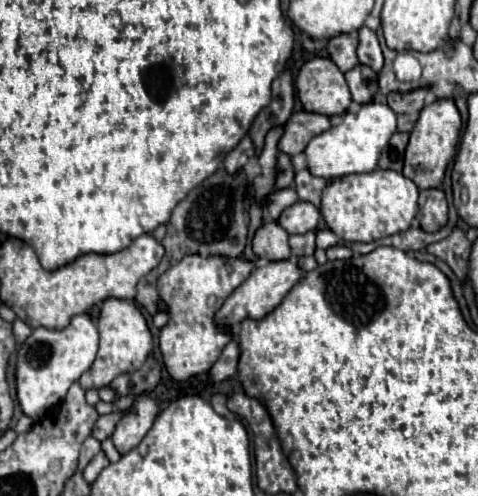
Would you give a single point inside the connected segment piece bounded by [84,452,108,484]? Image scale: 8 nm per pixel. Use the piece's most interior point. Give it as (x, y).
(99, 462)

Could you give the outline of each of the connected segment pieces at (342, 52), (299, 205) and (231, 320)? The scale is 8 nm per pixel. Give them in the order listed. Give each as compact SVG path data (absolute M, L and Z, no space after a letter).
M338 34L328 40L326 50L328 50L330 58L334 60L334 64L338 64L338 68L342 68L342 72L348 72L350 68L354 68L358 64L356 46L358 46L356 34Z
M296 202L288 206L280 218L278 224L288 232L288 234L304 234L308 230L314 230L318 224L318 210L310 202Z
M288 258L288 260L274 260L268 262L264 266L258 266L230 296L228 300L222 304L222 308L216 314L216 322L220 324L228 324L234 326L238 322L242 322L244 318L254 318L260 320L262 316L266 316L268 312L272 312L282 298L286 296L286 292L302 278L302 268L298 266L298 260Z

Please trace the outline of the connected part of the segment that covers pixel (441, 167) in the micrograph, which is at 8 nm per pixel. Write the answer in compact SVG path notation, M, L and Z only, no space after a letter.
M436 100L430 106L424 106L418 124L410 132L410 142L404 156L404 176L410 178L420 190L440 188L444 180L444 172L452 156L456 154L456 142L460 136L460 114L452 100Z

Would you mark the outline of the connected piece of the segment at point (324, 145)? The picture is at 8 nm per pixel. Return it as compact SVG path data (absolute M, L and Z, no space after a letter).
M376 100L362 104L358 110L346 112L336 126L310 140L310 144L304 150L308 158L308 170L314 176L322 176L326 180L354 172L372 172L378 164L382 148L388 144L394 132L396 132L396 114L388 104Z

